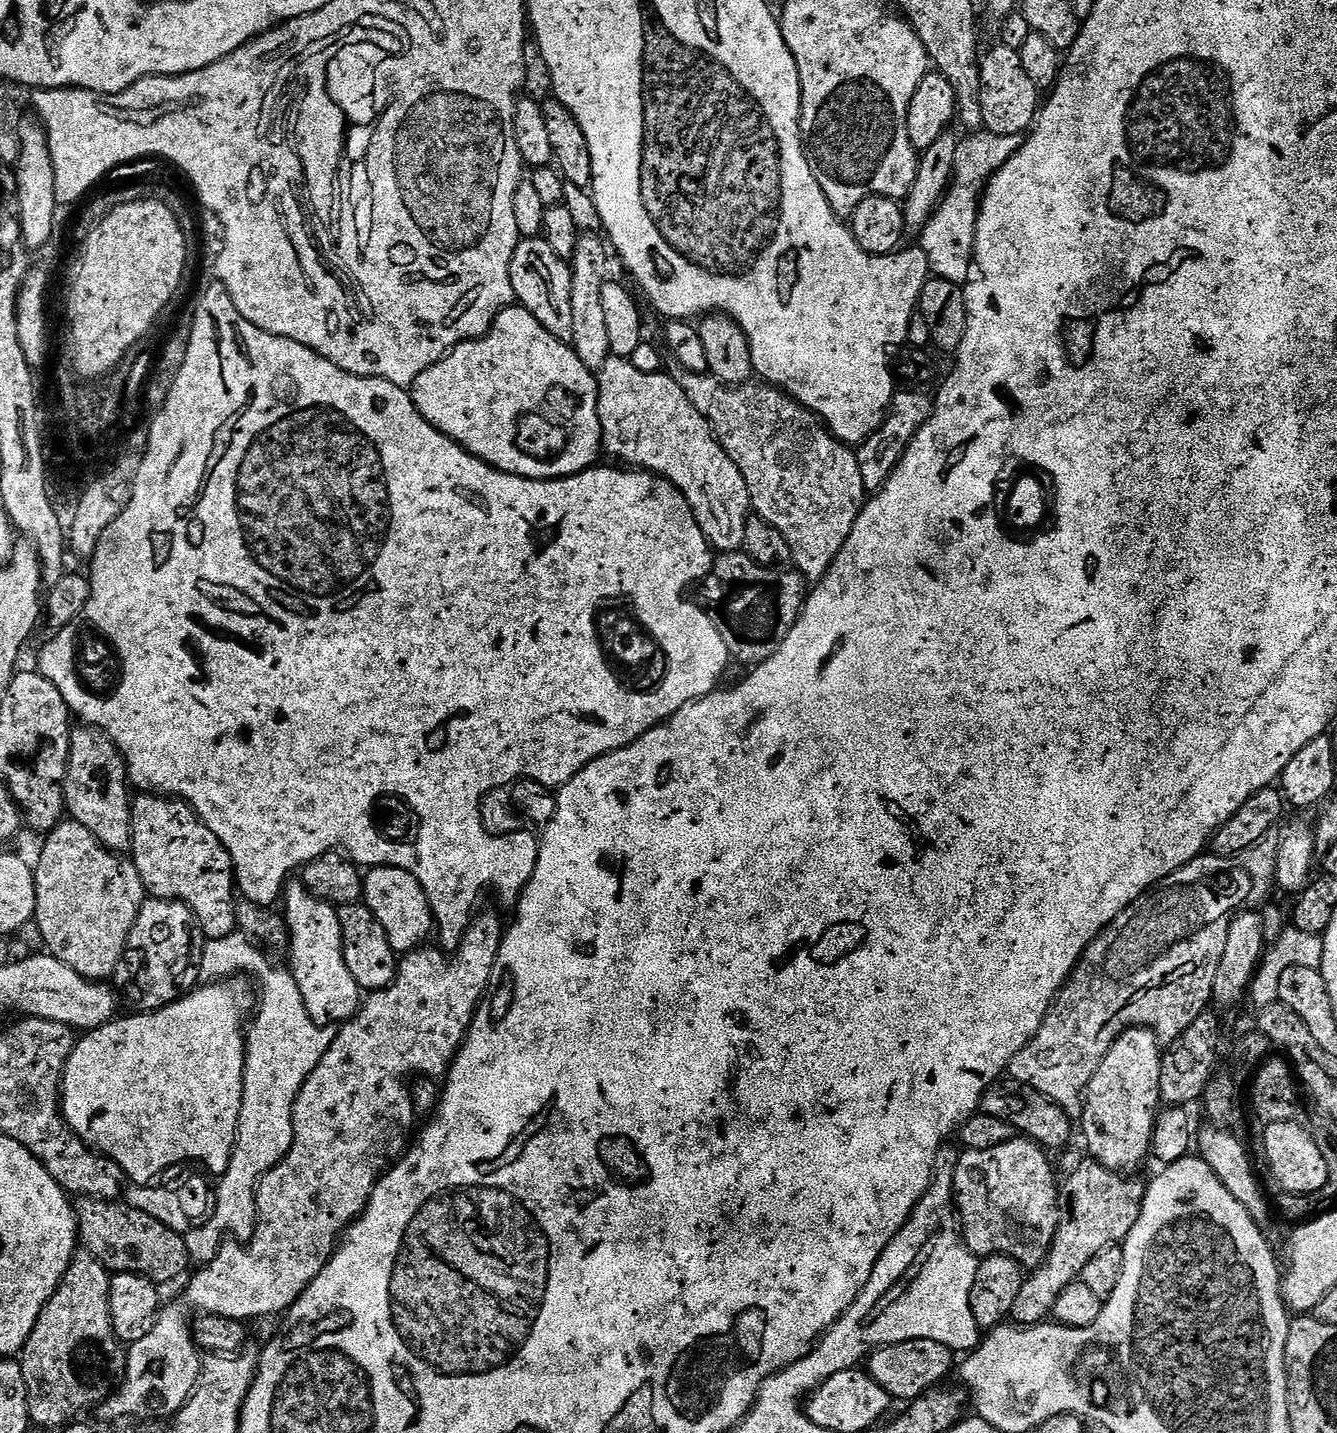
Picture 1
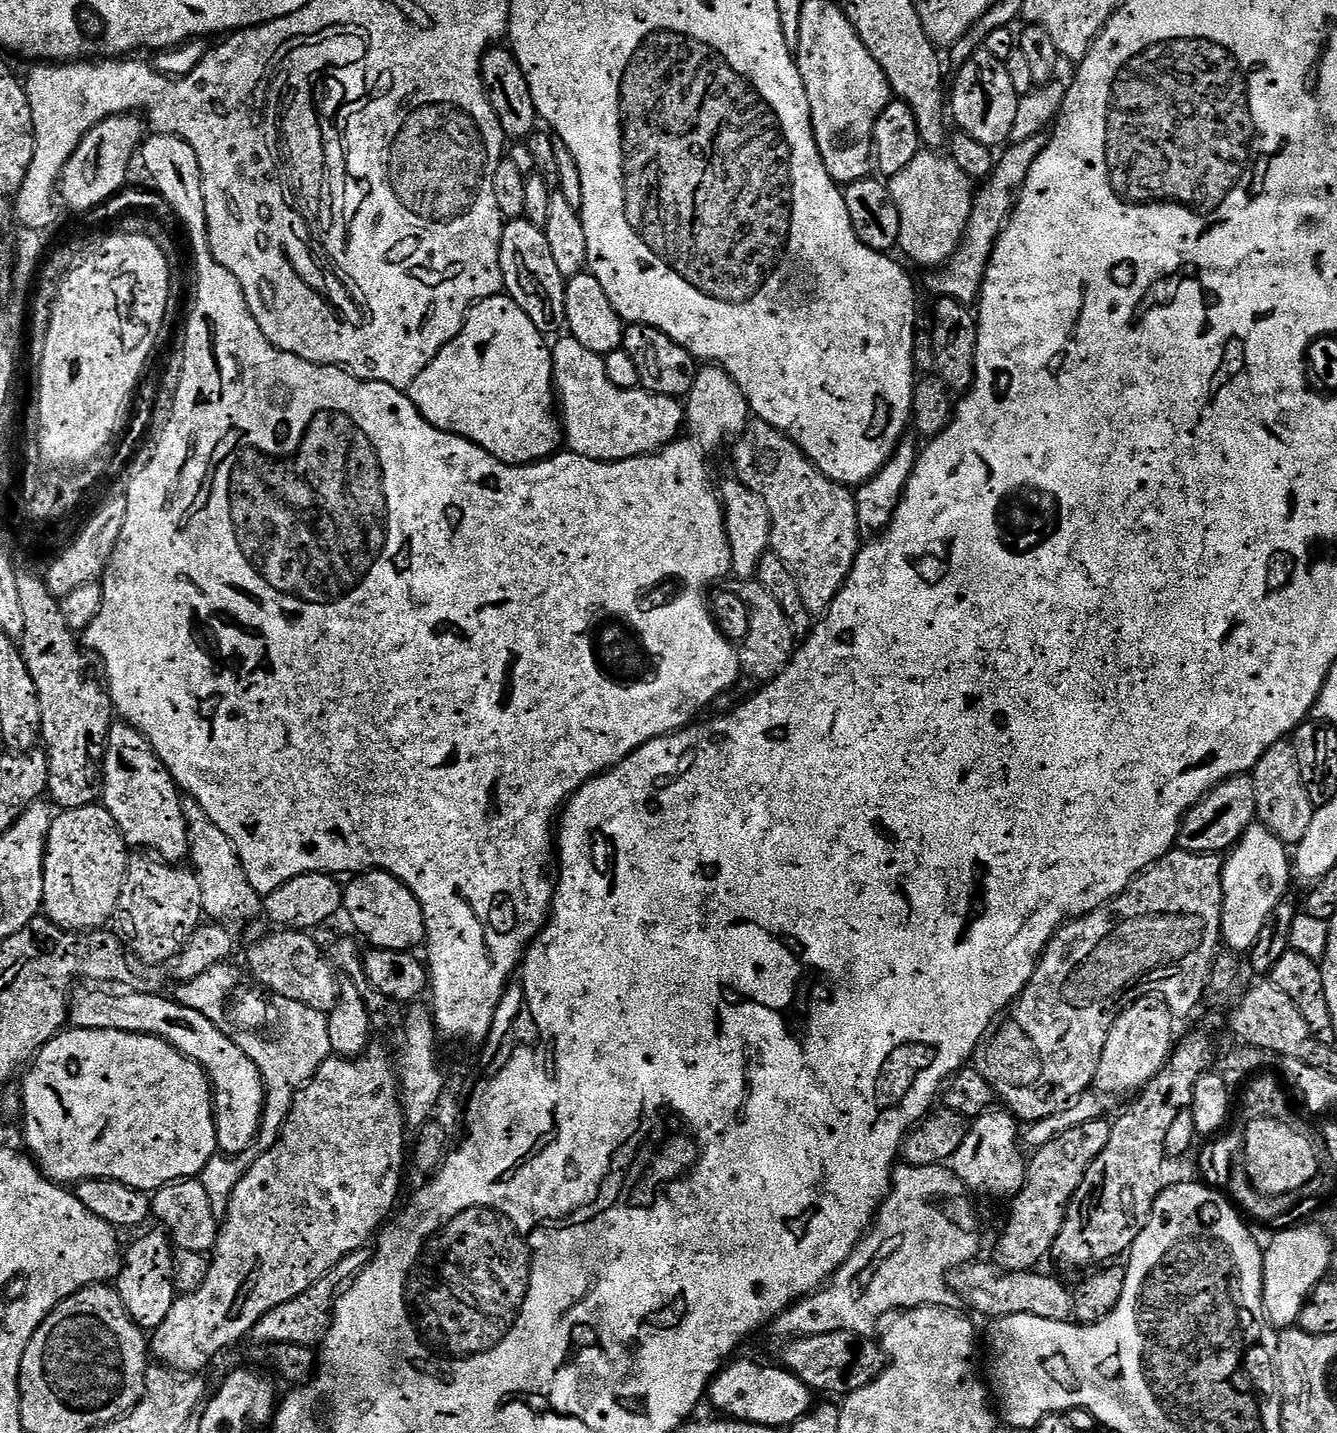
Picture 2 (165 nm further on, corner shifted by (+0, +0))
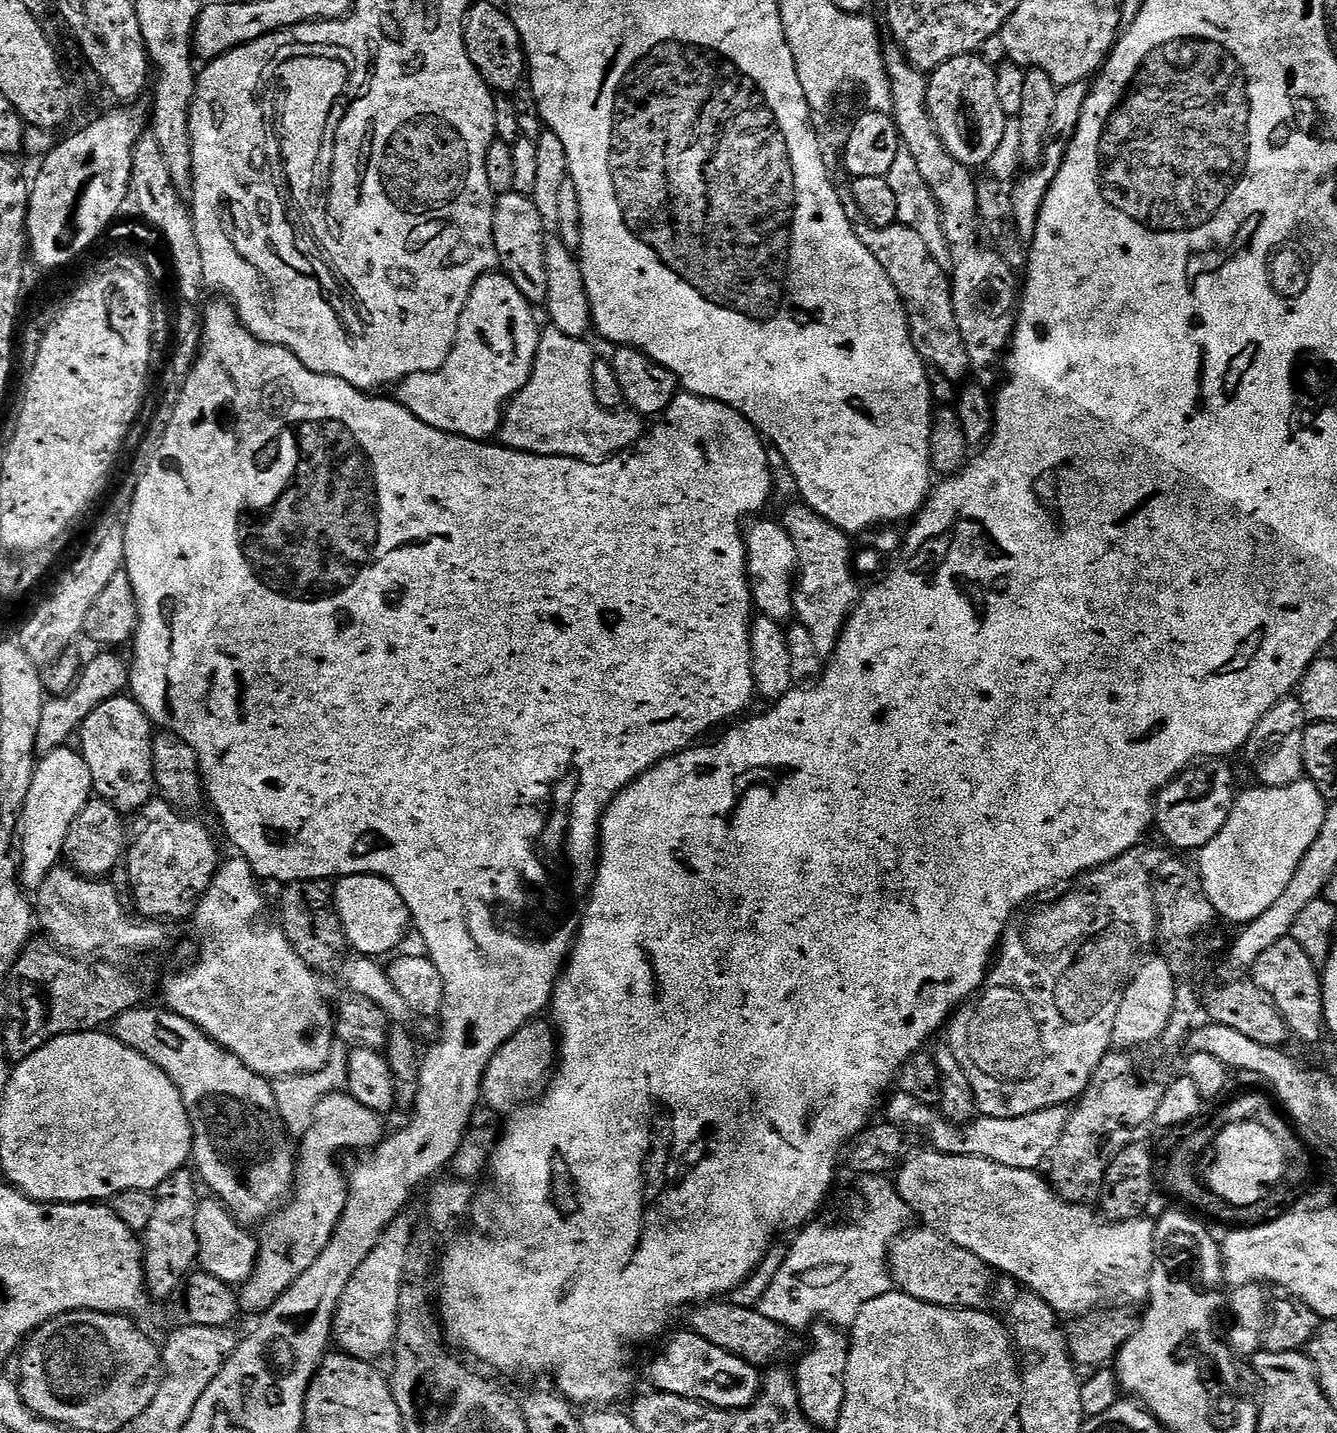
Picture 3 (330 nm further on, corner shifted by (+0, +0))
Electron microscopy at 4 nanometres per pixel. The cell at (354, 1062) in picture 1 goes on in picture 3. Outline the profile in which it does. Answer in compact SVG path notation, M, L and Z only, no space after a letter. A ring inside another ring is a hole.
M344 1090L332 1092L326 1098L322 1098L322 1102L318 1102L318 1110L314 1110L310 1130L306 1130L306 1134L298 1144L301 1172L297 1177L296 1191L292 1196L294 1200L292 1202L290 1200L279 1212L273 1213L259 1229L260 1254L256 1264L256 1273L238 1292L240 1307L245 1313L262 1314L265 1312L282 1293L290 1290L290 1286L294 1286L294 1282L298 1282L298 1278L302 1278L302 1274L306 1274L306 1270L310 1270L310 1266L314 1266L314 1262L318 1262L318 1254L326 1250L326 1242L330 1242L346 1210L348 1177L345 1169L342 1170L336 1165L336 1155L346 1151L347 1148L364 1148L360 1150L375 1148L386 1136L384 1124L380 1120L383 1120L381 1113L362 1106L362 1102L358 1102Z

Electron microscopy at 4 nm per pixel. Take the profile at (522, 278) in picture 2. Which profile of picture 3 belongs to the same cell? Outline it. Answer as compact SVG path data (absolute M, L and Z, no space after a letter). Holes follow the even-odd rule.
M515 190L505 196L496 196L494 200L494 246L500 256L503 271L518 286L518 290L528 303L533 306L544 306L548 302L548 286L546 284L546 254L544 241L546 229L542 222L542 214L538 214L538 206L531 196L524 196Z

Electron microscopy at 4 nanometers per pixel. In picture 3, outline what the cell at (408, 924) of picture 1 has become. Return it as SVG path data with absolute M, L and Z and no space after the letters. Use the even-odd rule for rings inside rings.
M341 876L335 881L335 884L336 909L338 910L338 918L341 919L342 926L345 928L349 949L361 957L371 958L383 958L382 956L386 955L387 952L393 951L392 953L395 953L397 951L395 948L403 942L404 935L410 932L408 907L402 894L398 894L398 890L394 890L394 886L380 876Z

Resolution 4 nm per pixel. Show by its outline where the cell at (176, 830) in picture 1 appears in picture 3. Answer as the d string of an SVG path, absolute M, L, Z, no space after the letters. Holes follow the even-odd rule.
M128 694L102 702L102 706L95 708L86 722L82 722L78 733L78 748L86 766L90 766L92 791L107 804L113 804L121 814L139 812L157 795L152 761L153 739L152 721L140 703Z

